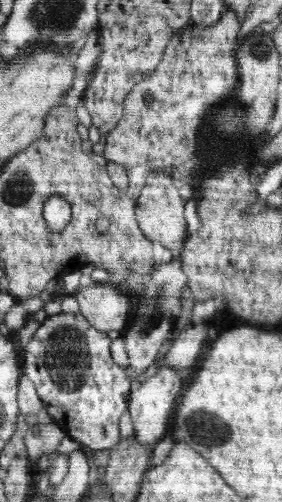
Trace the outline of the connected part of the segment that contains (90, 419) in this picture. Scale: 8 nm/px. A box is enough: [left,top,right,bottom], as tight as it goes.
[24,313,130,452]

